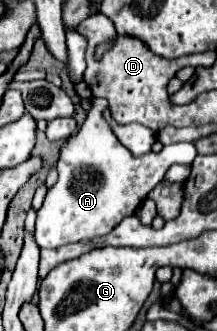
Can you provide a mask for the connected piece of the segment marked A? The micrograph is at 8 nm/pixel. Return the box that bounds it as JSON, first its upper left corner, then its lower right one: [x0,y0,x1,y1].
[36,99,196,249]

